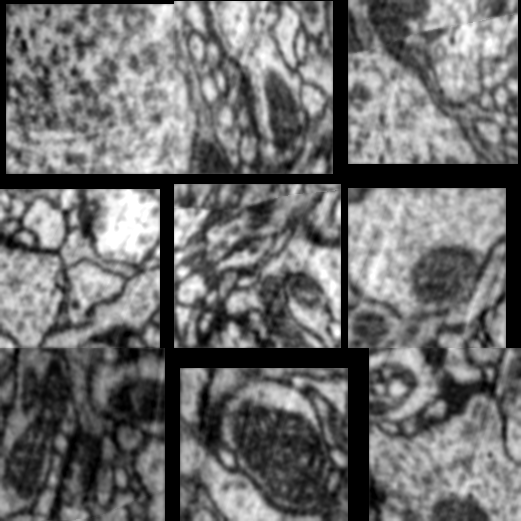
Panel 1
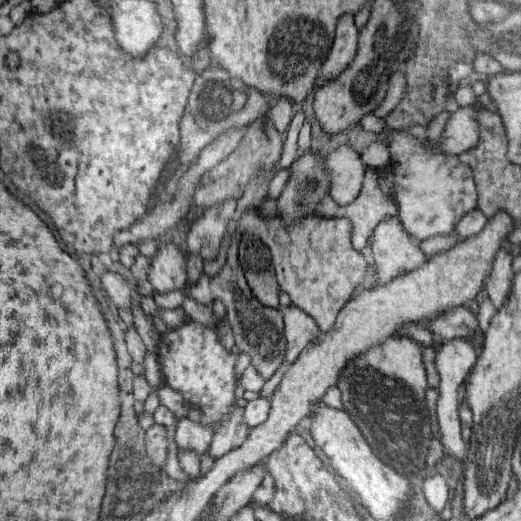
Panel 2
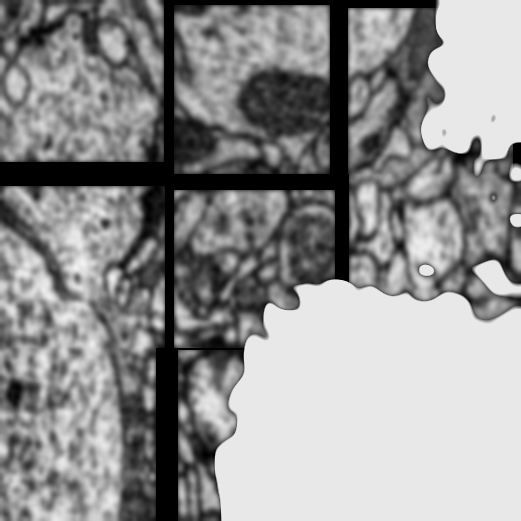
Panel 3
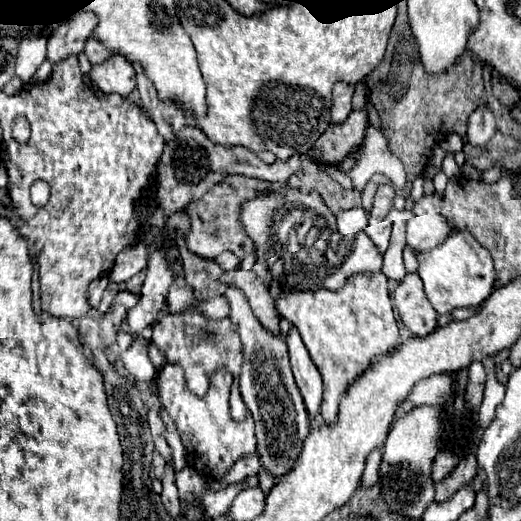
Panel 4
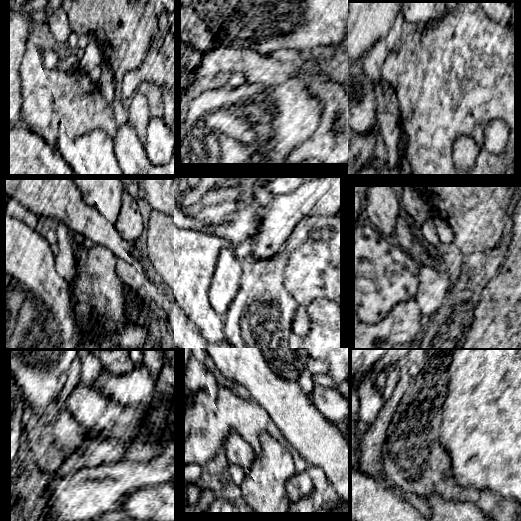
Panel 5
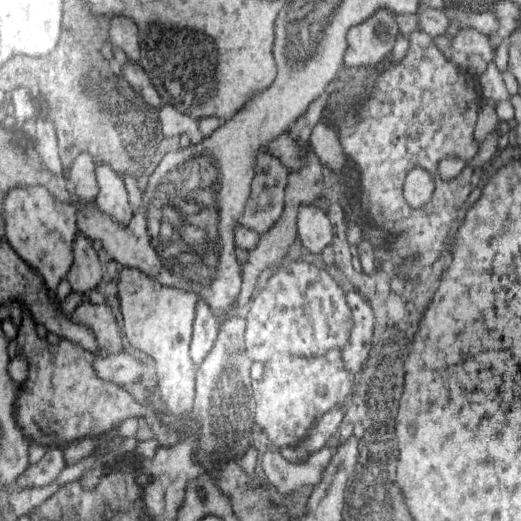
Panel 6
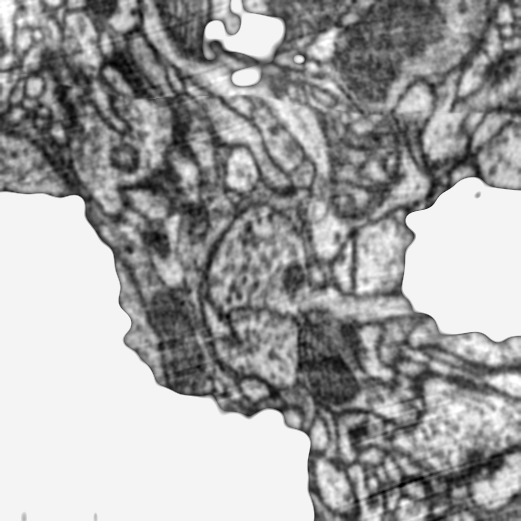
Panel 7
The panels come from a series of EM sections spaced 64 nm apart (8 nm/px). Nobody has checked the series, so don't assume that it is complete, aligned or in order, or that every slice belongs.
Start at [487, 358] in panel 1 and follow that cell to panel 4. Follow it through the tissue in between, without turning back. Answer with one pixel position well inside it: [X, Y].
[67, 40]

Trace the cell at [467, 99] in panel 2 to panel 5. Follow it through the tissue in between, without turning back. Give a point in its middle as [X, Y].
[91, 56]

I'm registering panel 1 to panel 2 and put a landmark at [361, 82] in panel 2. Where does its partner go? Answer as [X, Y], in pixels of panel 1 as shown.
[21, 458]

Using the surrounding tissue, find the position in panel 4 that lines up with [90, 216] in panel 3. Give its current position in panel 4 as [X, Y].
[87, 225]

